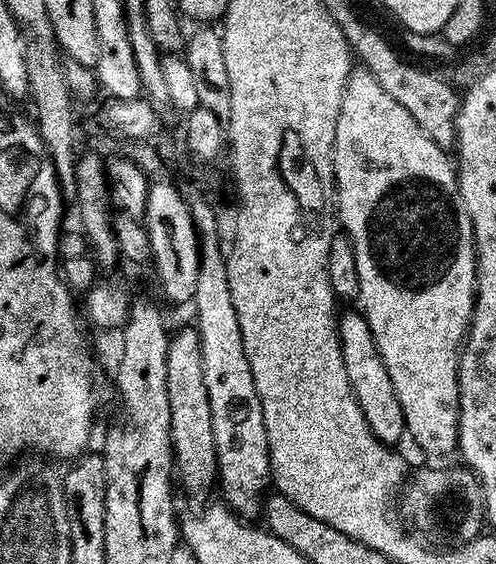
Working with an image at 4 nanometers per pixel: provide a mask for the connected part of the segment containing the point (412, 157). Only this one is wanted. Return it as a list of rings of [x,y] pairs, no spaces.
[[[361,66],[355,67],[351,71],[346,89],[343,94],[343,104],[340,106],[339,122],[336,124],[335,144],[334,144],[334,182],[336,185],[336,216],[342,219],[341,231],[349,237],[356,256],[356,271],[359,275],[360,292],[356,299],[360,306],[360,312],[366,317],[372,338],[376,338],[376,346],[380,350],[380,358],[384,358],[384,366],[388,366],[388,378],[392,378],[392,386],[396,390],[396,398],[400,398],[400,406],[404,410],[404,418],[406,419],[406,431],[409,439],[414,439],[424,451],[430,452],[434,448],[434,440],[451,439],[452,436],[452,401],[458,394],[458,354],[462,351],[462,346],[466,338],[466,331],[470,329],[470,319],[474,313],[474,286],[478,274],[478,259],[474,253],[474,231],[472,230],[472,222],[468,218],[468,210],[464,210],[464,202],[460,198],[460,190],[458,189],[458,178],[456,175],[455,165],[450,160],[447,153],[436,142],[432,142],[432,138],[428,138],[428,134],[424,134],[424,130],[420,130],[420,126],[416,126],[416,118],[412,118],[412,114],[408,114],[408,110],[404,110],[404,106],[400,106],[400,102],[396,102],[396,98],[392,98],[392,94],[388,94],[388,90],[384,90],[377,82],[376,78],[372,78],[372,74],[368,69]]]

